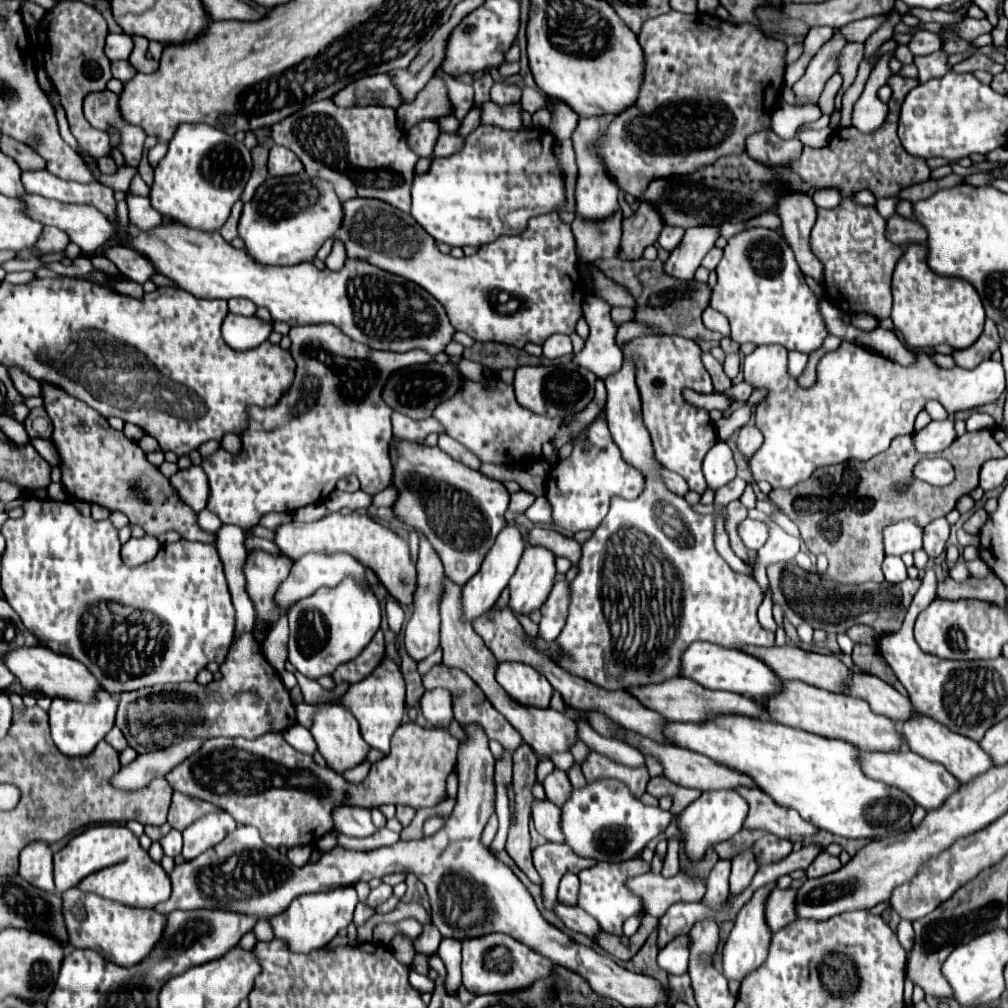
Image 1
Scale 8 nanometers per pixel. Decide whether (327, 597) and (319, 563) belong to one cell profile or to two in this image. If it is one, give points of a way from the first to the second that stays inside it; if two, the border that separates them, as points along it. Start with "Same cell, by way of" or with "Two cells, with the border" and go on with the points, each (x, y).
Two cells, with the border (289, 609), (298, 600), (310, 597), (316, 590), (323, 587), (336, 587), (349, 577), (355, 579), (361, 587), (368, 587)

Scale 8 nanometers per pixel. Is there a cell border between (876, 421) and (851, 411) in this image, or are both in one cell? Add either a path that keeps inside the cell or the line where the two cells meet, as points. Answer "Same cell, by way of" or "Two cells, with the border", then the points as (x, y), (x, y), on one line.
Same cell, by way of (864, 417)

